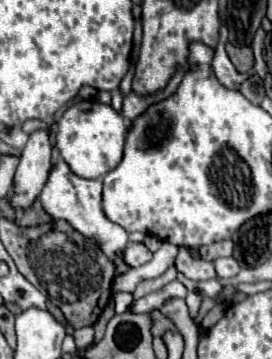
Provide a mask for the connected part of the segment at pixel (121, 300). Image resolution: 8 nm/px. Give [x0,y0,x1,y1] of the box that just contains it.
[113,293,133,315]

